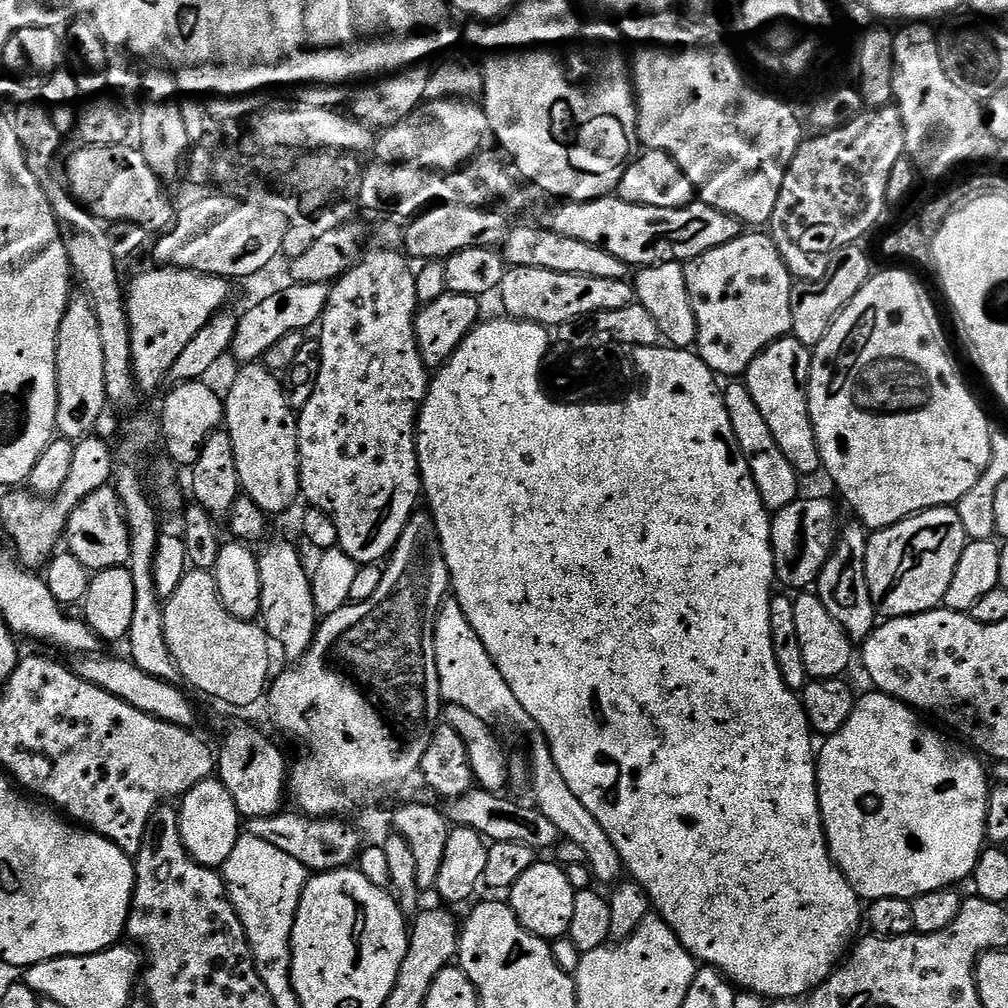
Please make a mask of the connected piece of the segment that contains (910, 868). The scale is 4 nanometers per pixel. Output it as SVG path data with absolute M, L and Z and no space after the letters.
M871 690L857 699L852 708L850 718L846 718L846 726L838 730L833 736L827 737L824 744L819 745L816 762L816 789L820 795L820 817L824 819L824 836L828 839L828 848L832 852L832 859L840 867L841 872L854 886L854 890L864 902L873 902L878 899L894 898L913 901L917 896L951 888L959 885L959 880L966 881L973 875L980 853L986 848L986 814L988 813L988 793L990 783L984 768L980 765L981 757L971 751L963 752L956 744L951 744L944 736L939 736L928 724L923 724L921 713L917 709L908 707L900 700L879 690Z

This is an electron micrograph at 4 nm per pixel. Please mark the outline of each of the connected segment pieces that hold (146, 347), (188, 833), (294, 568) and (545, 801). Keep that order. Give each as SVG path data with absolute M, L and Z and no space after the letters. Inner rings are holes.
M151 266L140 272L126 288L128 306L128 325L132 331L132 371L136 374L139 391L156 392L160 383L169 379L174 362L186 346L225 307L228 300L229 281L223 276L204 276L201 272L187 272L184 268Z
M219 778L198 782L182 797L178 804L180 813L180 837L189 856L205 868L219 869L230 858L230 850L240 841L242 817L230 798L230 790Z
M288 540L274 541L264 553L259 553L258 559L262 582L262 627L269 641L276 643L277 640L284 647L284 656L288 662L298 662L308 655L318 627L309 569L304 569L299 550Z
M536 734L532 740L532 768L530 764L530 780L532 776L532 792L536 795L535 807L554 826L558 826L561 837L567 838L571 843L582 846L588 859L587 865L592 869L593 877L608 886L615 885L617 881L625 875L626 869L618 850L614 850L614 842L610 842L610 834L598 826L594 819L594 814L582 806L580 799L570 791L570 786L566 786L566 778L562 778L562 770L558 770L554 763L552 751L548 741L543 735Z

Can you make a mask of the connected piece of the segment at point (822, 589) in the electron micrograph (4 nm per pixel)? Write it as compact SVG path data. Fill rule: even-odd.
M851 523L845 528L843 525L828 561L820 571L818 595L822 606L830 610L831 617L839 622L848 637L854 642L863 642L876 627L878 613L870 598L870 586L866 582L866 546L869 533L859 523Z

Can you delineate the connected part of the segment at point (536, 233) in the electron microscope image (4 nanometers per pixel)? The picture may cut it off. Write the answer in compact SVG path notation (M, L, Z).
M539 226L513 227L508 233L507 244L503 245L502 255L504 260L514 268L541 268L554 270L558 274L578 274L586 278L610 278L611 280L628 280L630 276L629 265L614 258L614 254L606 254L606 250L598 246L590 246L590 242L578 242L578 238L562 238L562 234Z

